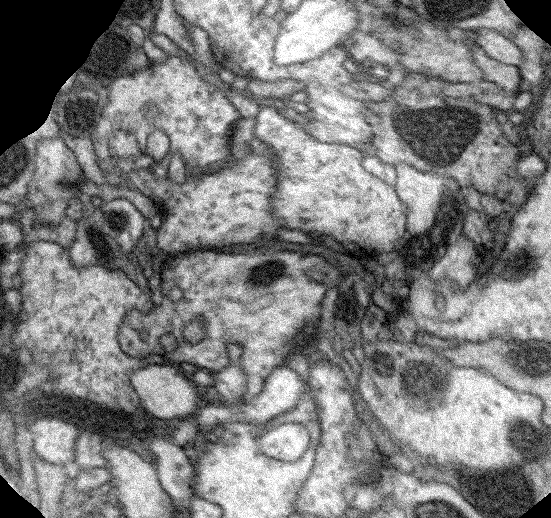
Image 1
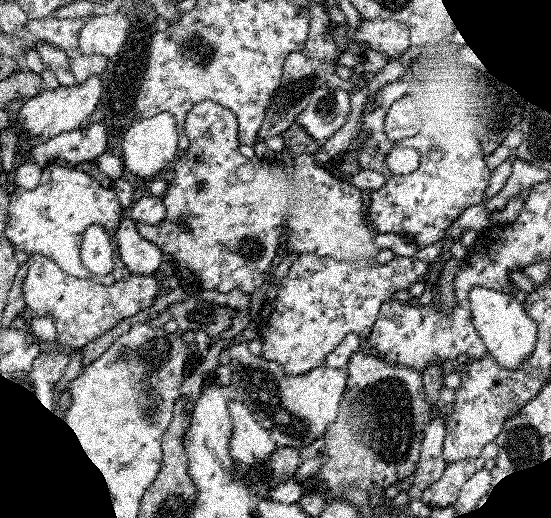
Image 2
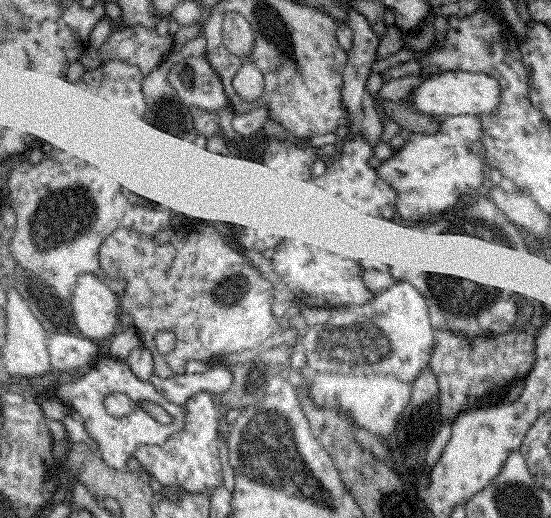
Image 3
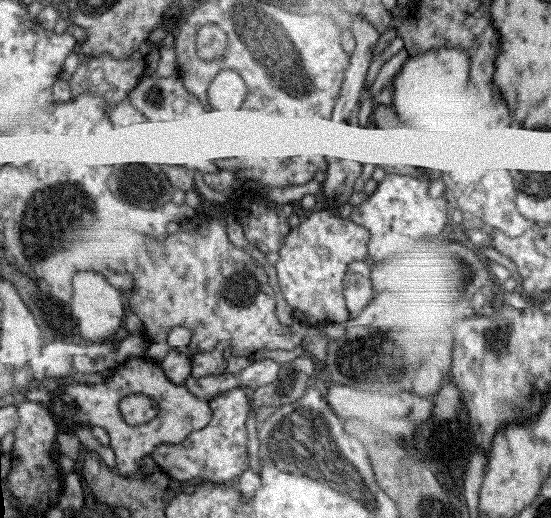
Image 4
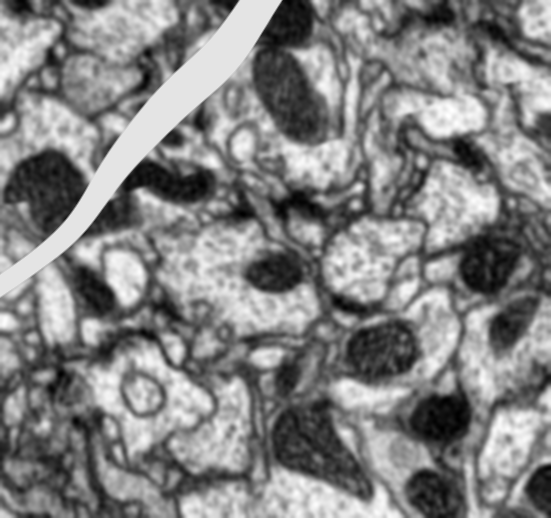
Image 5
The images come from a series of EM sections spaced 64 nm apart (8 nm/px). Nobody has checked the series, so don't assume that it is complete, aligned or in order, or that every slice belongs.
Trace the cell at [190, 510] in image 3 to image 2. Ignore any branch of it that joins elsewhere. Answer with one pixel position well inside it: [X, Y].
[16, 356]

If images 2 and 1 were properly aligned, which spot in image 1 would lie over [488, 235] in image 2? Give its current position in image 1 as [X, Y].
[223, 56]

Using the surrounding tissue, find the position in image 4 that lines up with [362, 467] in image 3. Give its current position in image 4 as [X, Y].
[403, 470]

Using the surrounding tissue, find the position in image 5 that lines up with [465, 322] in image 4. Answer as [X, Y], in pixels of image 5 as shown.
[477, 311]

